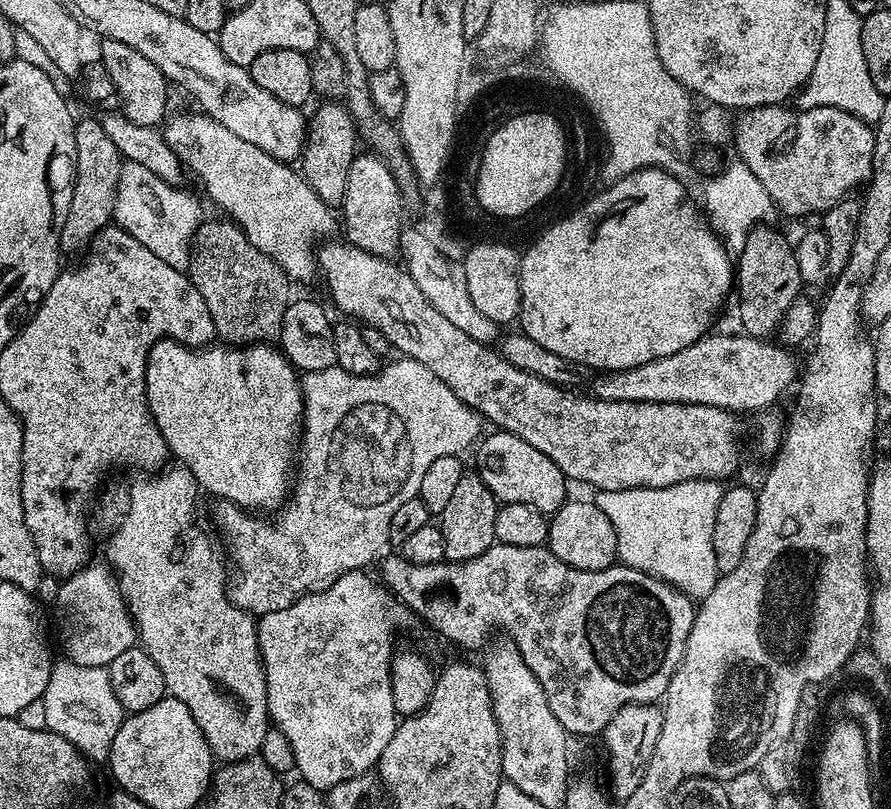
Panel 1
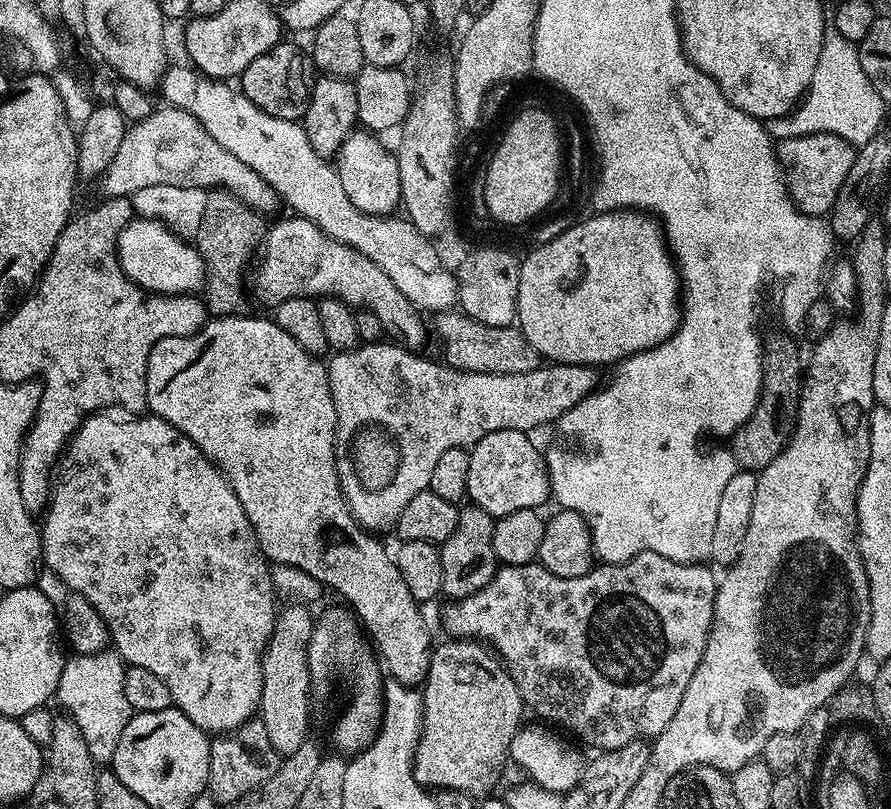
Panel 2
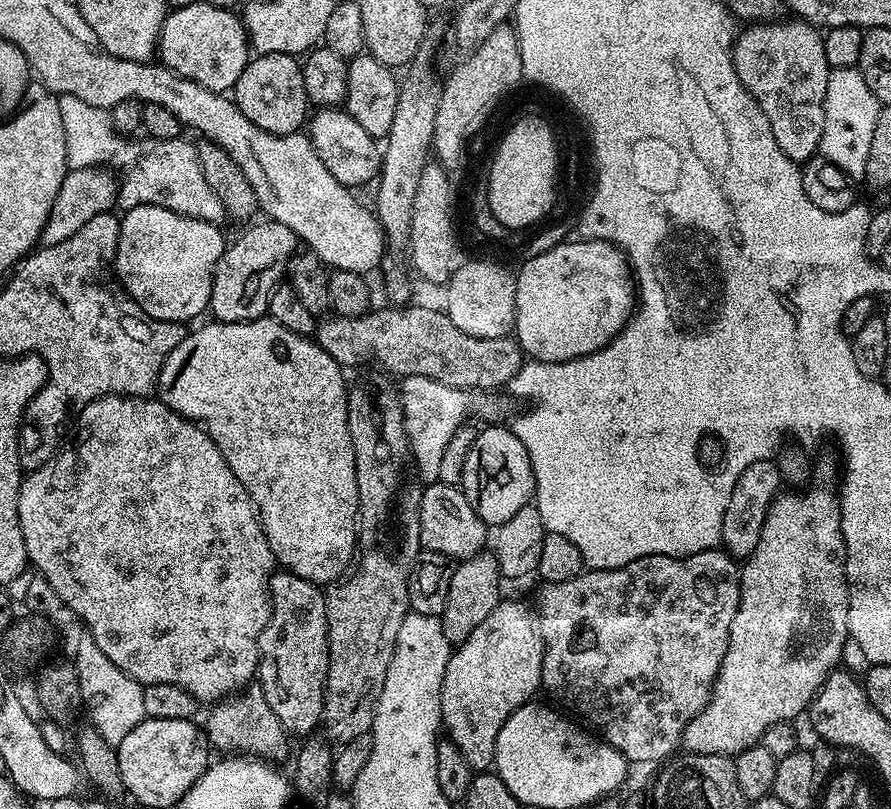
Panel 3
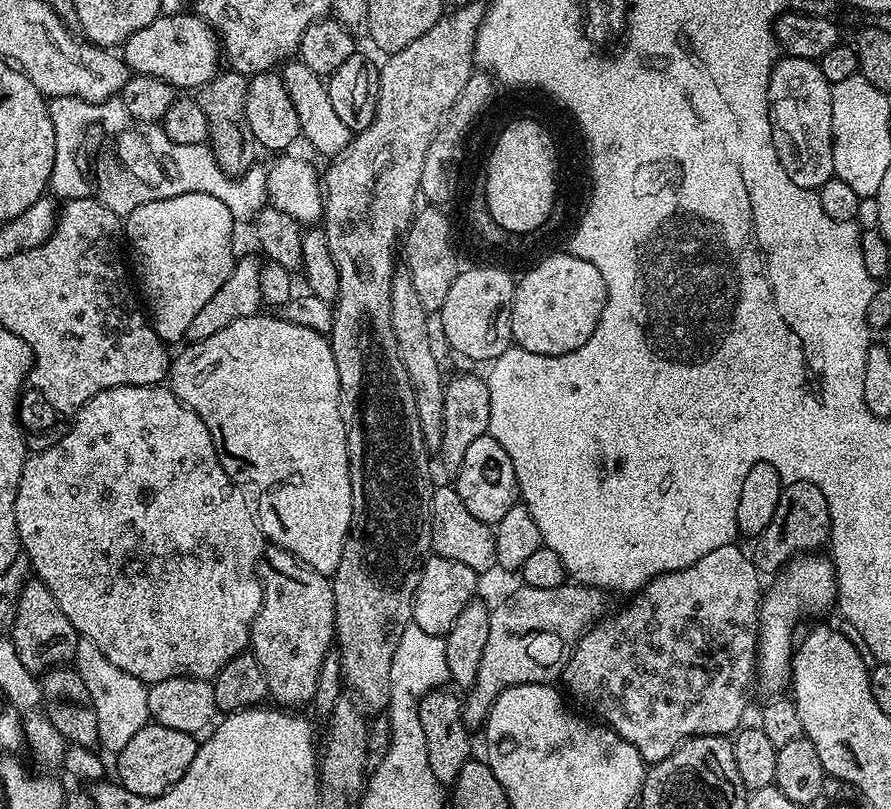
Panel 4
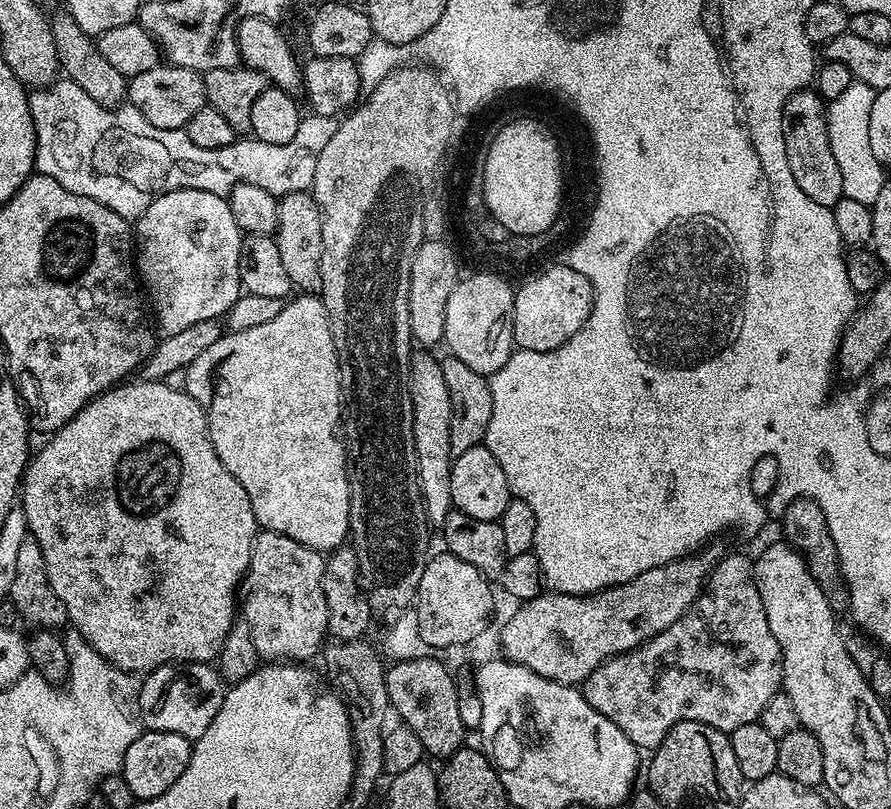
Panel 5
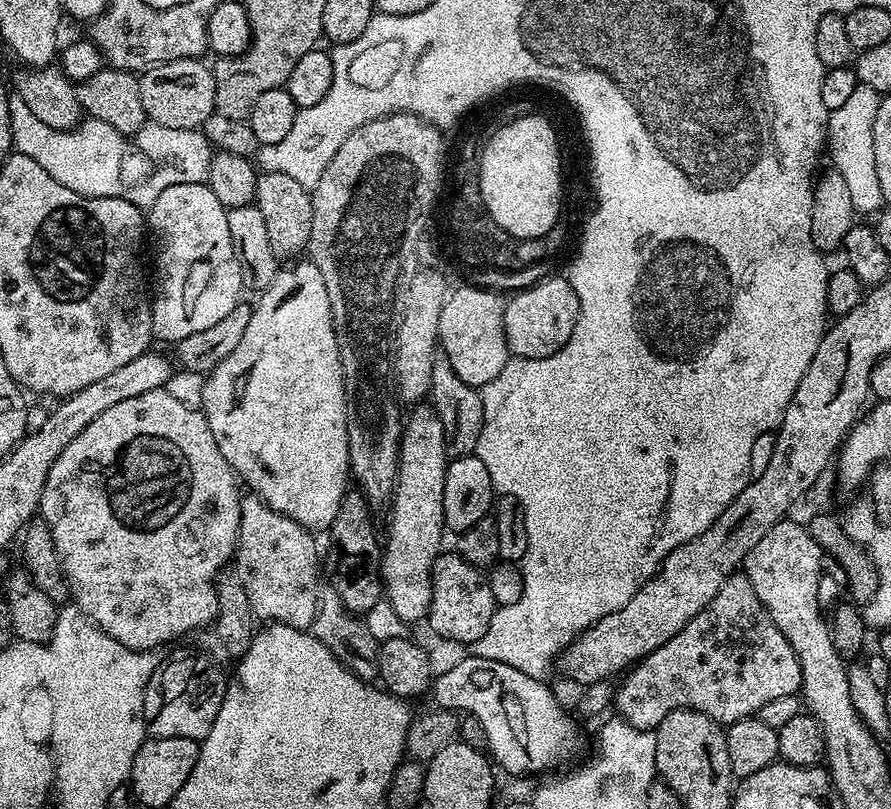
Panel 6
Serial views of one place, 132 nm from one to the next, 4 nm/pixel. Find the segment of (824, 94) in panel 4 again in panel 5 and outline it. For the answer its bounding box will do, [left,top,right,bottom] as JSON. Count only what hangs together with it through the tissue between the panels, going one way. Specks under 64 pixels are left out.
[784,90,844,208]

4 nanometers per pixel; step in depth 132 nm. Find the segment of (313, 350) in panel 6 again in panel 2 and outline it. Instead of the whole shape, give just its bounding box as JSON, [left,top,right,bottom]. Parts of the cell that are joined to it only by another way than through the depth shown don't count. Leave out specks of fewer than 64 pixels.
[144,315,434,688]

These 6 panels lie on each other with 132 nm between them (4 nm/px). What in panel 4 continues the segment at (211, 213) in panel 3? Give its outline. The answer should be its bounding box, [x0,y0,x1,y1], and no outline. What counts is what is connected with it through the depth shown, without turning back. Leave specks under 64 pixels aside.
[48,96,269,221]

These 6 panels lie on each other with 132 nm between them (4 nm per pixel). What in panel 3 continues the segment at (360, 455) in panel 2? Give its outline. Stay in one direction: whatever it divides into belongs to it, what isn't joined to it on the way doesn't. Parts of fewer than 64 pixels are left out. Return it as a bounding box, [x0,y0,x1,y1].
[402,376,496,482]

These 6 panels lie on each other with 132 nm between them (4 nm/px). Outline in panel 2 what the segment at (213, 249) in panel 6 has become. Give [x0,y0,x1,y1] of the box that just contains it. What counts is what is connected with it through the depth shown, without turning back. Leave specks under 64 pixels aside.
[116,218,204,296]

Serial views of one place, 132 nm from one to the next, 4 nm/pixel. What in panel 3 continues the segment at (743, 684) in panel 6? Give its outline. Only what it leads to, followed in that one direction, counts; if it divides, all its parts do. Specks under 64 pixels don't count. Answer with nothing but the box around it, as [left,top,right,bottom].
[534,547,741,765]

